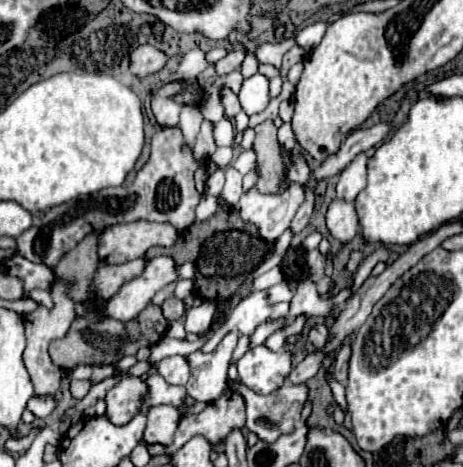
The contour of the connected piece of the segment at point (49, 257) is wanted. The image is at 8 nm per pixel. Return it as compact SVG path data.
M163 127L159 129L153 139L151 139L151 157L149 161L137 171L135 181L131 187L119 185L119 187L107 187L103 191L97 191L95 195L85 195L79 199L73 199L71 203L61 203L43 213L23 235L17 237L17 251L35 263L47 263L49 267L55 267L55 263L69 251L73 249L85 235L93 231L103 231L103 227L109 225L119 225L119 223L131 223L137 219L147 219L147 221L161 221L161 223L171 223L177 231L183 231L193 223L193 211L205 193L205 181L207 181L207 167L205 163L197 161L193 157L193 149L185 145L183 133L179 127Z

